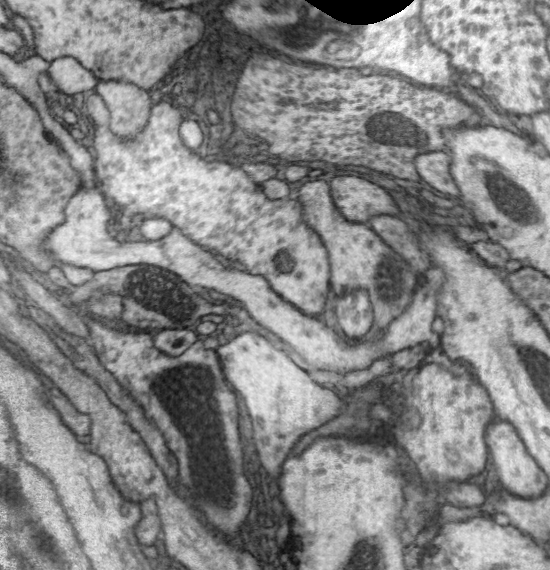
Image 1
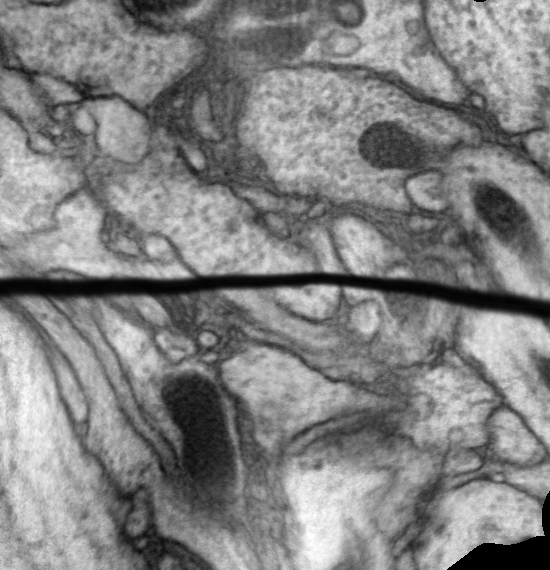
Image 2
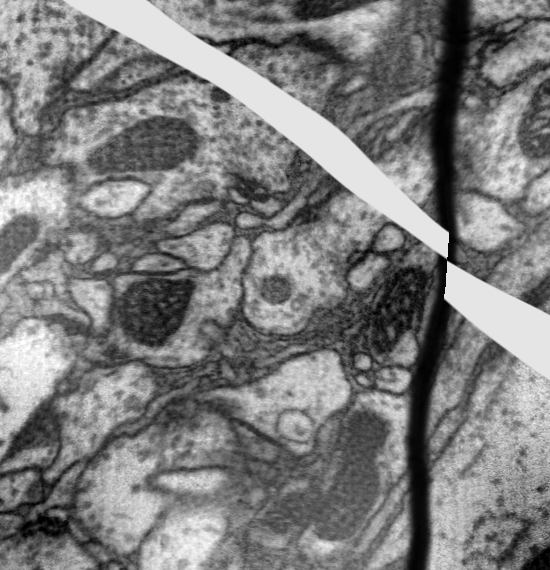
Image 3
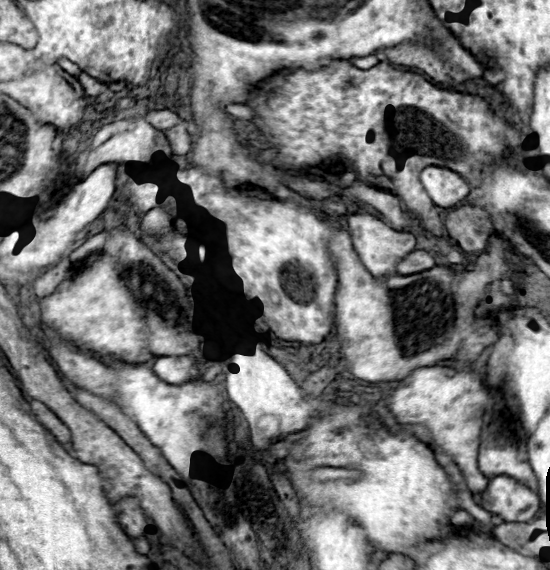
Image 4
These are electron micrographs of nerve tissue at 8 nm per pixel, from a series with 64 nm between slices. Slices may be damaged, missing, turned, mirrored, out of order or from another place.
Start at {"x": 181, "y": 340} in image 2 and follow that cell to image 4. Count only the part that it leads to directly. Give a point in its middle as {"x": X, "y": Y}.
{"x": 175, "y": 371}

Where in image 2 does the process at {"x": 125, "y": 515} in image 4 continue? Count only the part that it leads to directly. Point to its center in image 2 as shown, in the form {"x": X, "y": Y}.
{"x": 135, "y": 524}

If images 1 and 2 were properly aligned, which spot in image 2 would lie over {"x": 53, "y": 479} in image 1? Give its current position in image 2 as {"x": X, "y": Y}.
{"x": 43, "y": 500}

